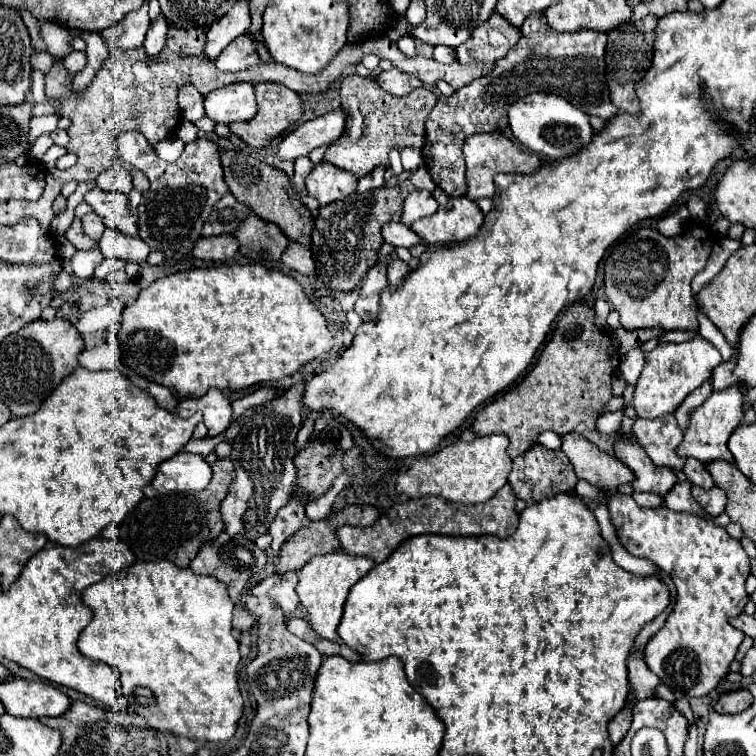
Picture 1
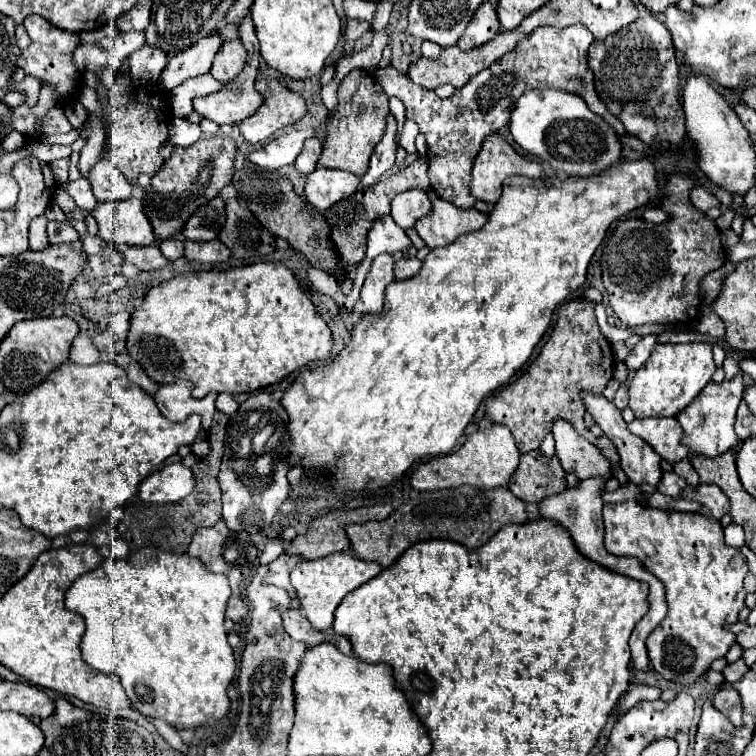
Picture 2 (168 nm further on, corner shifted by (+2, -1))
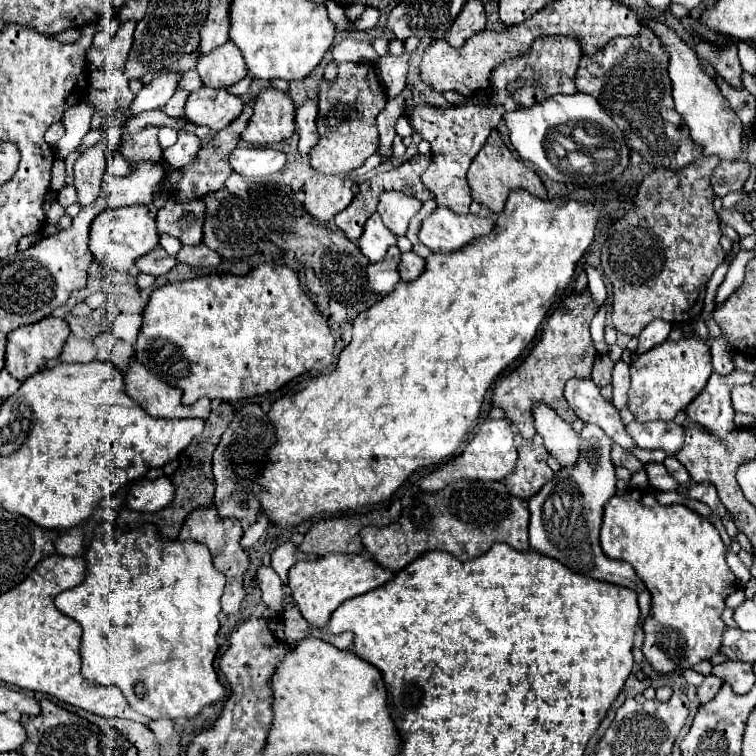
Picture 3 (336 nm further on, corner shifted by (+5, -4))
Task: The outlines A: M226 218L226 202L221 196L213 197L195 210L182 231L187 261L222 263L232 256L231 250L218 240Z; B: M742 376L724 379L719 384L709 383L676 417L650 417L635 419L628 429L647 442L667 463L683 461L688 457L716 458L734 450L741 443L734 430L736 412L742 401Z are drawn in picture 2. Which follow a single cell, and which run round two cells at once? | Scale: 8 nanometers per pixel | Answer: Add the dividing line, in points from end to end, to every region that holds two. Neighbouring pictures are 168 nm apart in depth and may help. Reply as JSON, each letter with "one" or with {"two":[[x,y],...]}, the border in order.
{"A":{"two":[[185,239],[199,241],[217,239]]},"B":{"two":[[676,417],[682,429],[682,436],[679,440],[687,448],[690,456]]}}

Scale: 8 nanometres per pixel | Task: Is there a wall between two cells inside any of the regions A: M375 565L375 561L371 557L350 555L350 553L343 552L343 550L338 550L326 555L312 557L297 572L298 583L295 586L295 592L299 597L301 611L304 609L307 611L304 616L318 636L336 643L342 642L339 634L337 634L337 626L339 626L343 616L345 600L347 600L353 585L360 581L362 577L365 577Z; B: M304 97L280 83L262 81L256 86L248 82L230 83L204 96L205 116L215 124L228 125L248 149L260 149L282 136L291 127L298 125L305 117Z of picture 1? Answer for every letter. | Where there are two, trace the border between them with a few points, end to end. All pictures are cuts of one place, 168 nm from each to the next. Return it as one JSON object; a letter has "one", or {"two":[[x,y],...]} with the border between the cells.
{"A":"one","B":{"two":[[254,86],[257,106],[255,114],[247,120],[233,121],[228,125]]}}

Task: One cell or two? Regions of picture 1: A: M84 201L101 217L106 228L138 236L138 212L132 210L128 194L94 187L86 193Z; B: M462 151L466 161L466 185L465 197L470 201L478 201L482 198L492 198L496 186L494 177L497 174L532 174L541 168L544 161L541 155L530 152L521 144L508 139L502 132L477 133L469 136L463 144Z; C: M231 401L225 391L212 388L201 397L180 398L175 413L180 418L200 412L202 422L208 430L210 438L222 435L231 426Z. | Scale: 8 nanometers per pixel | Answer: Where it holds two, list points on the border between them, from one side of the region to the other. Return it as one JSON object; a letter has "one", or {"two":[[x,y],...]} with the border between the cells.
{"A":"one","B":"one","C":"one"}

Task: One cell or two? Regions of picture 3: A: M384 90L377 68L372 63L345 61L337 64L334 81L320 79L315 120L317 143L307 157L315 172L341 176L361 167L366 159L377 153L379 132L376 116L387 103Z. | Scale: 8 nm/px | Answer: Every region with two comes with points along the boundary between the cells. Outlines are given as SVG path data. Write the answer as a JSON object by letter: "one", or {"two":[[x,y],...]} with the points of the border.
{"A":"one"}

